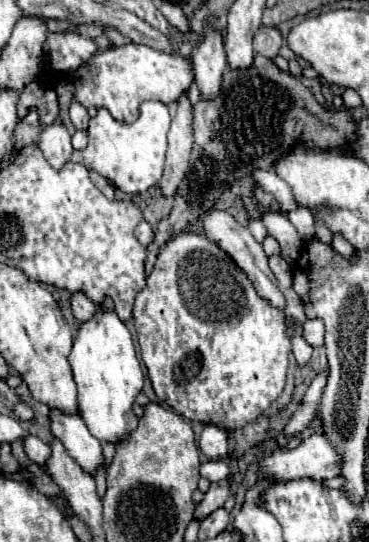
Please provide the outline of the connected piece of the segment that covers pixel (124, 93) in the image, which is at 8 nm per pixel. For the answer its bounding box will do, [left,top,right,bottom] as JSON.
[72,43,192,123]

